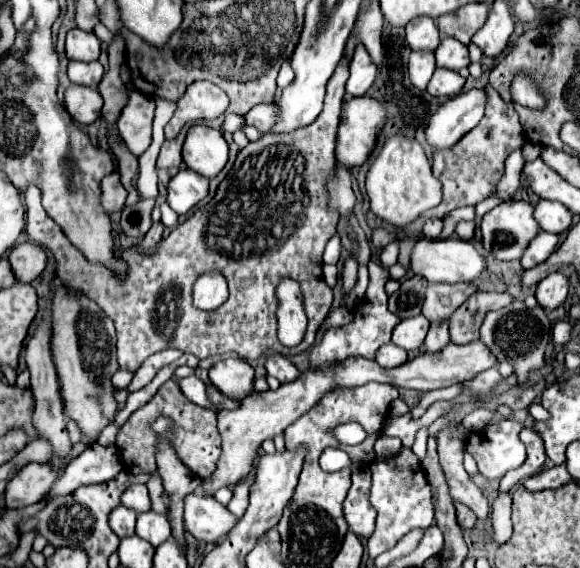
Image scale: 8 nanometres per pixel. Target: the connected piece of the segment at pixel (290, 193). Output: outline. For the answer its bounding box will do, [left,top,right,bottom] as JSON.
[26,64,348,372]

